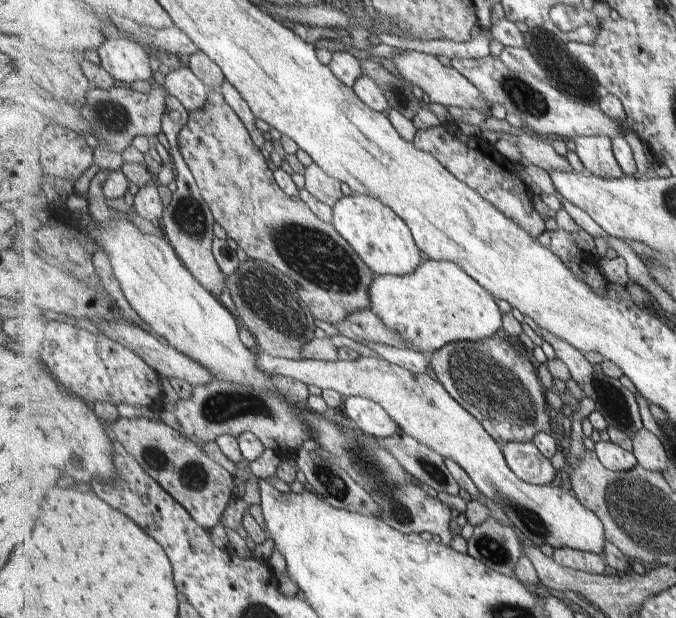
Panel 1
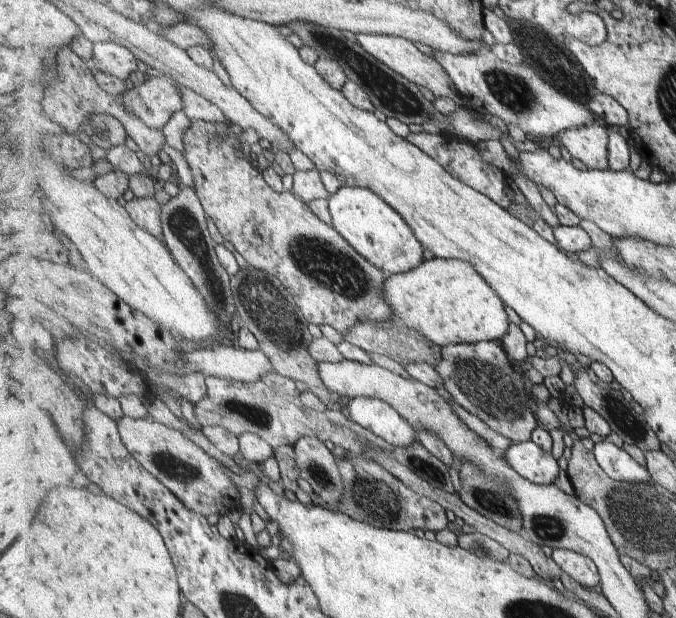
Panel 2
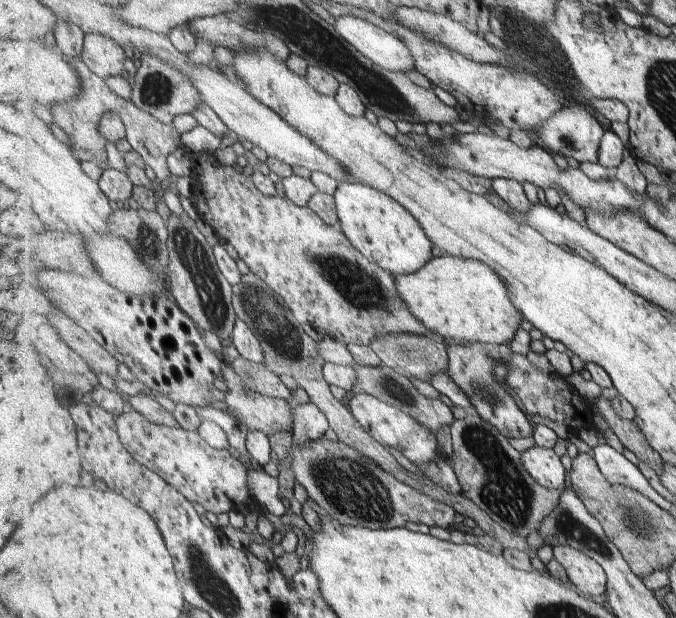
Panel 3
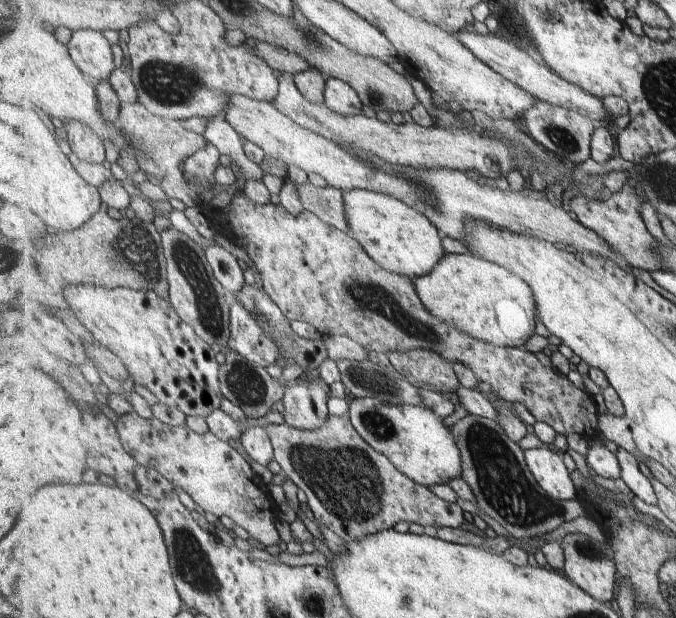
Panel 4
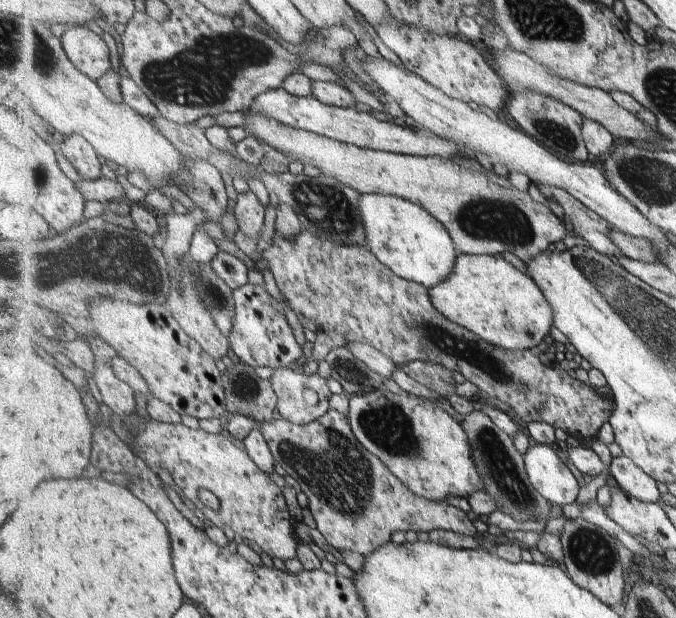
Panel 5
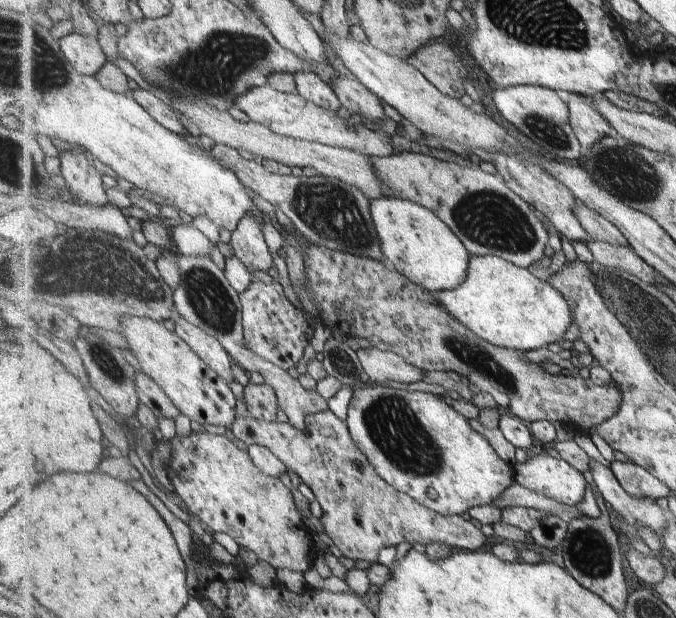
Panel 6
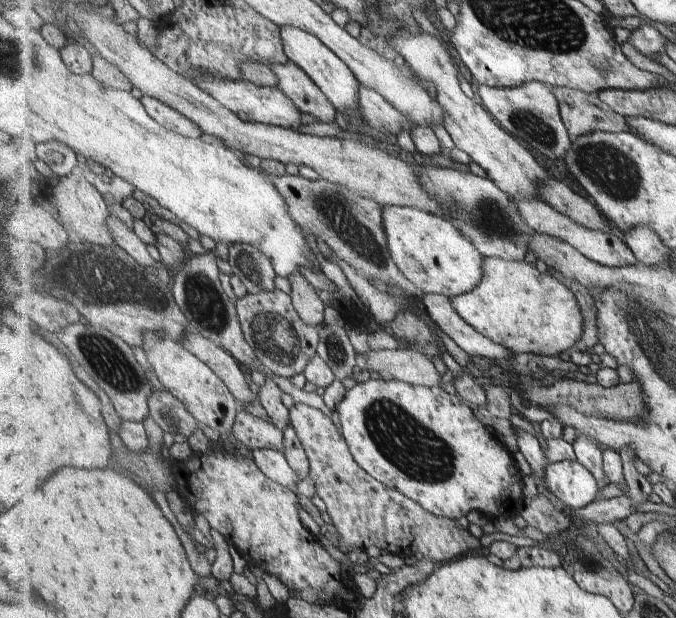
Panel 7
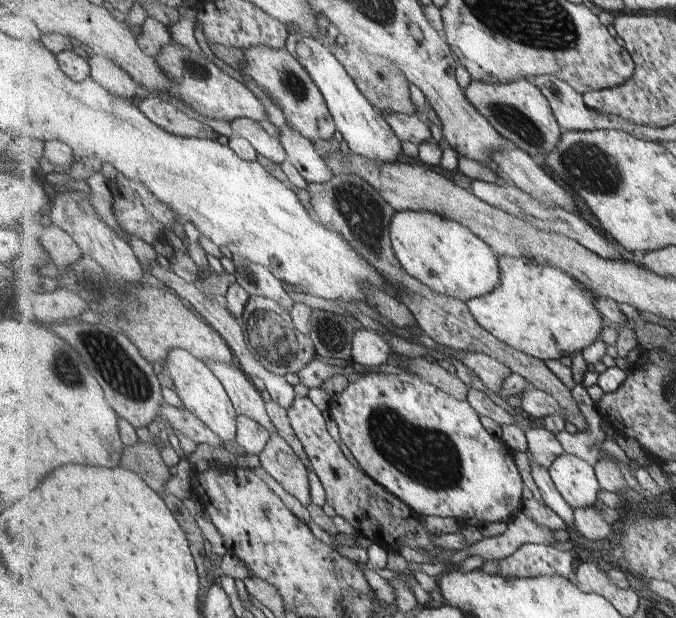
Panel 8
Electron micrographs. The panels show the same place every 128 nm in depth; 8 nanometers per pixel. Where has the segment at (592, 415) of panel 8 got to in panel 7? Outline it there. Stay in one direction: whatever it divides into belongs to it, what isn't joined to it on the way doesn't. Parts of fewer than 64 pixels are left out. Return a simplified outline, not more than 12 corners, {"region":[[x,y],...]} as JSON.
{"region":[[583,433],[572,445],[578,461],[593,473],[602,489],[604,450],[593,436]]}

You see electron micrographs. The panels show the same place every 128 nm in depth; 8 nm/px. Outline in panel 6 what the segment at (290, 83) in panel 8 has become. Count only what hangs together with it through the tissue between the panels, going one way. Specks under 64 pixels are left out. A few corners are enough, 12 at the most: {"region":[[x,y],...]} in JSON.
{"region":[[298,72],[298,94],[333,110],[343,110],[333,87],[319,74]]}

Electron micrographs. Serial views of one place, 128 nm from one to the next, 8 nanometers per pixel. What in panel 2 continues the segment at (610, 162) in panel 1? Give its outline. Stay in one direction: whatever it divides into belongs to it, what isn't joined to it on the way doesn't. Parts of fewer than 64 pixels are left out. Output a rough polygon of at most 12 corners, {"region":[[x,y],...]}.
{"region":[[604,123],[571,128],[558,137],[586,168],[609,170]]}

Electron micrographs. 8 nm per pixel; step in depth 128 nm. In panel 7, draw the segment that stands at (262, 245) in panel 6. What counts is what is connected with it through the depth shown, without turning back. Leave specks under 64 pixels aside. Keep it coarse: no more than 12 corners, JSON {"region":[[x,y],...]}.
{"region":[[253,244],[229,246],[228,262],[251,294],[275,290],[273,262]]}

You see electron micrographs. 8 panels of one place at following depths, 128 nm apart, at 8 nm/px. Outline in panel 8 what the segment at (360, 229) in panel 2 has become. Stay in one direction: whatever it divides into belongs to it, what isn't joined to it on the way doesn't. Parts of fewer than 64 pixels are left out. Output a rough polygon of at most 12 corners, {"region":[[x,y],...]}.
{"region":[[396,211],[411,276],[459,302],[491,294],[499,255],[457,221]]}

